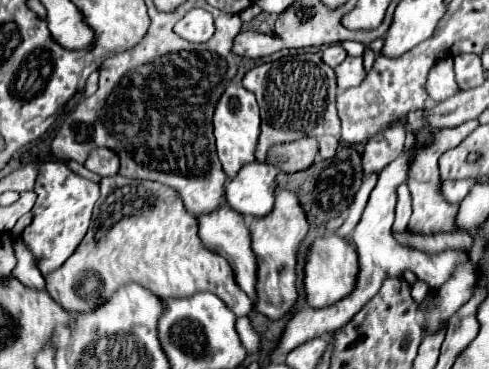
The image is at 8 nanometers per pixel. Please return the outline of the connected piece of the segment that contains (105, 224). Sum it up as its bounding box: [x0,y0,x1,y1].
[46,175,254,317]

